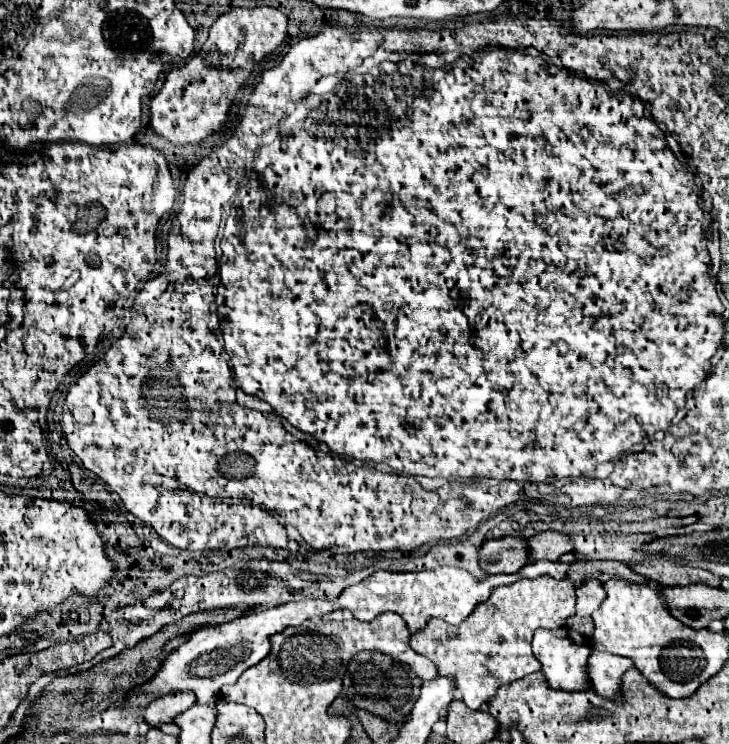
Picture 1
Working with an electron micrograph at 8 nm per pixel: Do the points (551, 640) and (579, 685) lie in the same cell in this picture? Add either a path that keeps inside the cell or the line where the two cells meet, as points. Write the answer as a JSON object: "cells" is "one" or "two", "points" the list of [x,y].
{"cells":"one","points":[[566,676]]}

